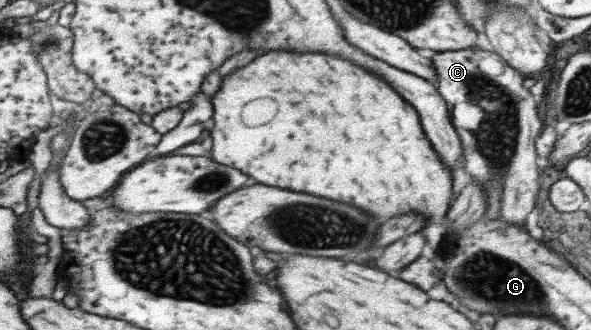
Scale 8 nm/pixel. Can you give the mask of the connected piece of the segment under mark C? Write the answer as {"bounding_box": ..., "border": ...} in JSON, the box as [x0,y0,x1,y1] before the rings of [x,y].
{"bounding_box":[431,48,545,226],"border":[[[469,48],[457,51],[436,52],[431,58],[439,93],[451,108],[451,117],[462,144],[464,171],[469,173],[472,181],[480,185],[484,195],[485,211],[482,217],[502,218],[511,225],[523,226],[527,213],[533,209],[539,191],[539,157],[534,148],[535,138],[545,122],[537,114],[541,111],[528,89],[522,86],[522,77],[511,69],[501,56],[495,52]]]}

